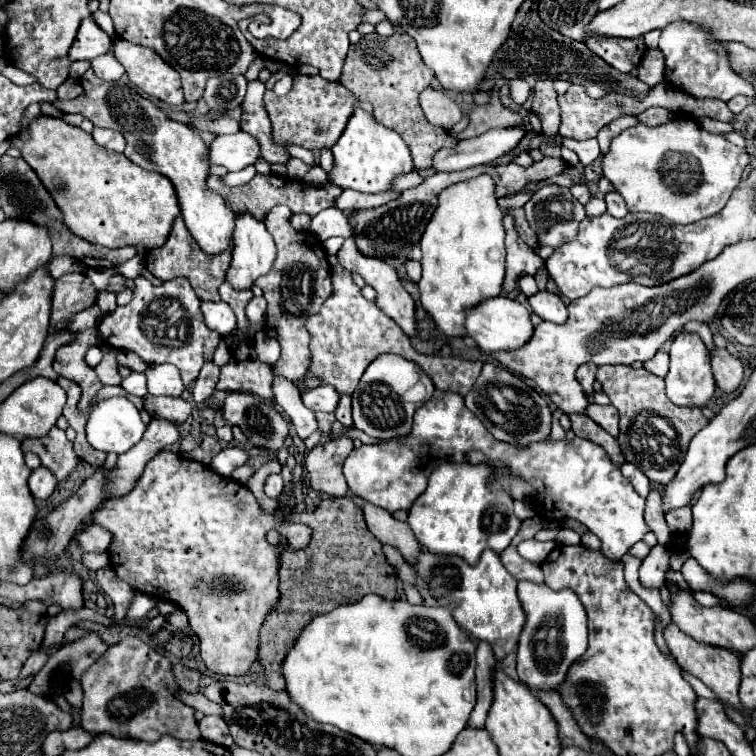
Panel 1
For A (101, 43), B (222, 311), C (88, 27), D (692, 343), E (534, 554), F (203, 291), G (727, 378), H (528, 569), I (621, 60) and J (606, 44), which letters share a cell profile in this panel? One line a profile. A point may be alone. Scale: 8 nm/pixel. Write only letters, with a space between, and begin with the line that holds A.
A C
B
D
E
F
G
H
I J

